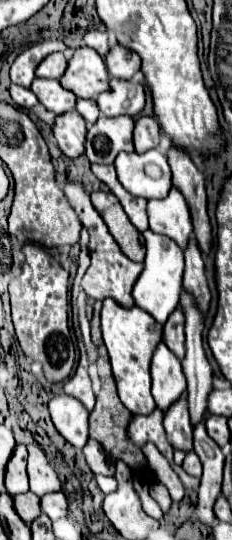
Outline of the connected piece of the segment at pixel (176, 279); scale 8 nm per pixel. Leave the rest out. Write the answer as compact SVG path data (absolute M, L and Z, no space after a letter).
M146 230L142 234L144 234L148 252L146 252L146 260L144 260L144 270L134 284L132 296L136 300L136 306L140 306L148 314L152 314L154 320L158 320L160 324L164 324L168 320L168 316L176 310L178 296L182 290L182 268L184 268L182 248L168 236L156 234L152 230Z

